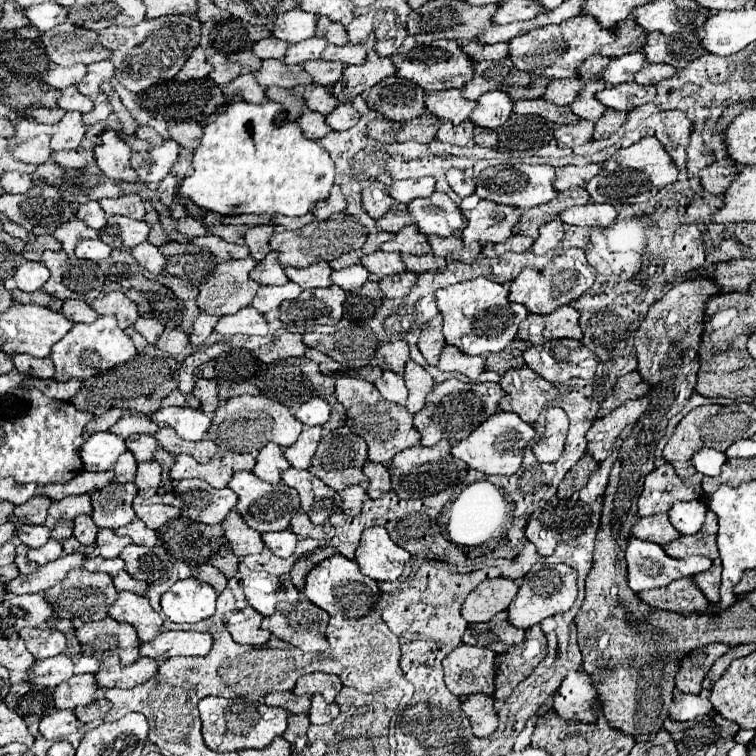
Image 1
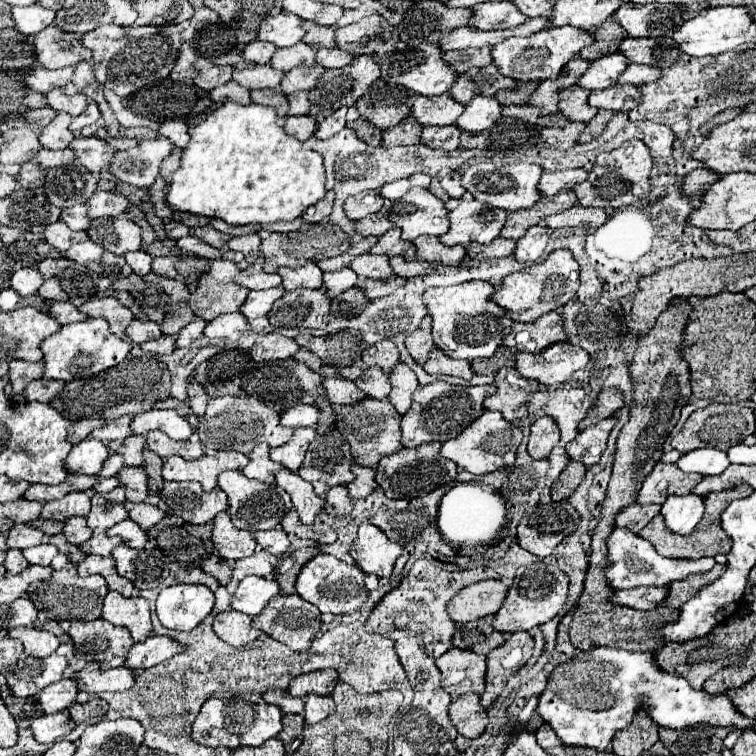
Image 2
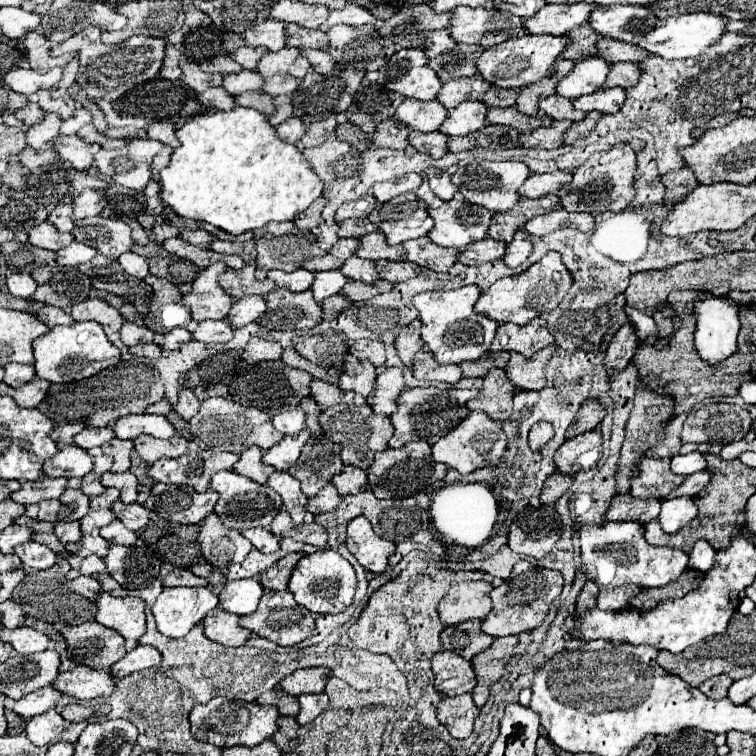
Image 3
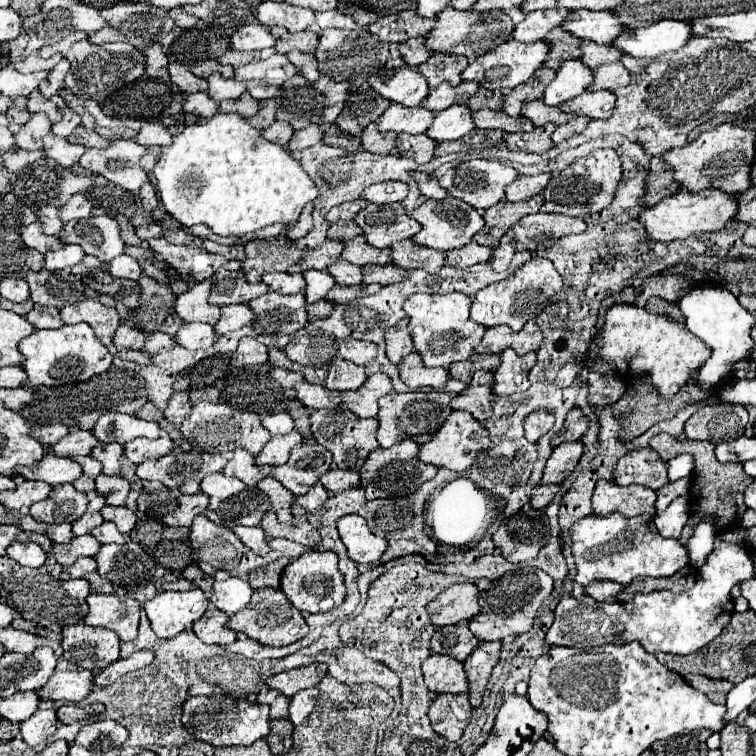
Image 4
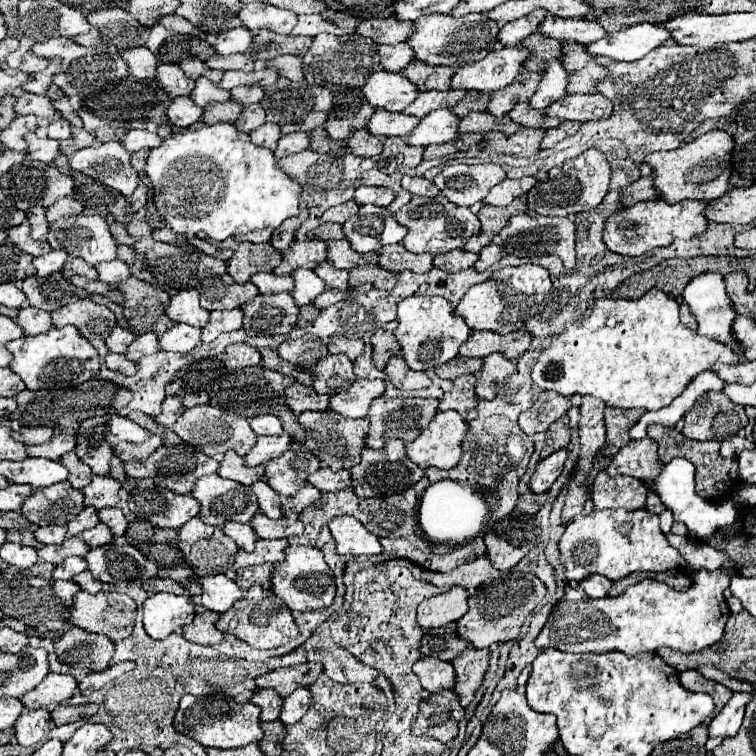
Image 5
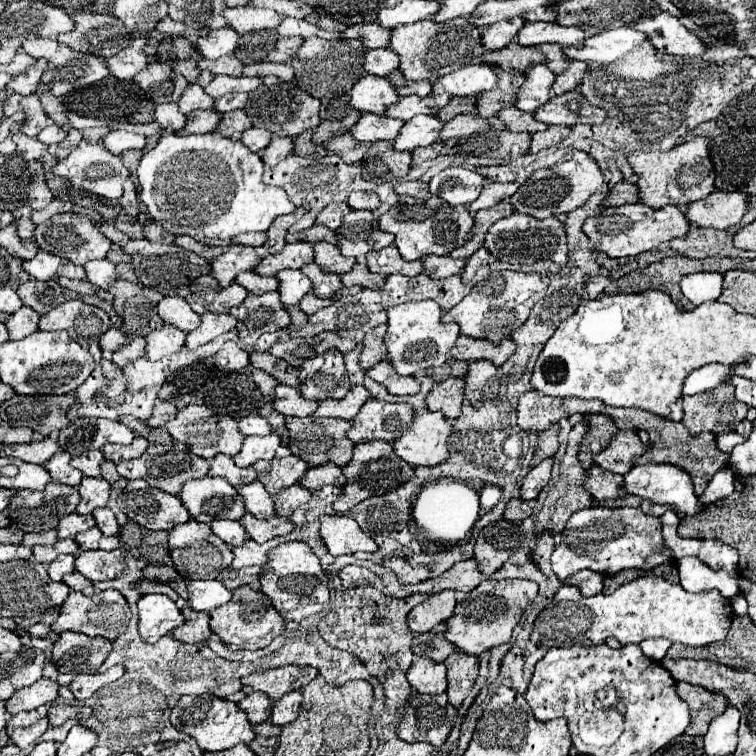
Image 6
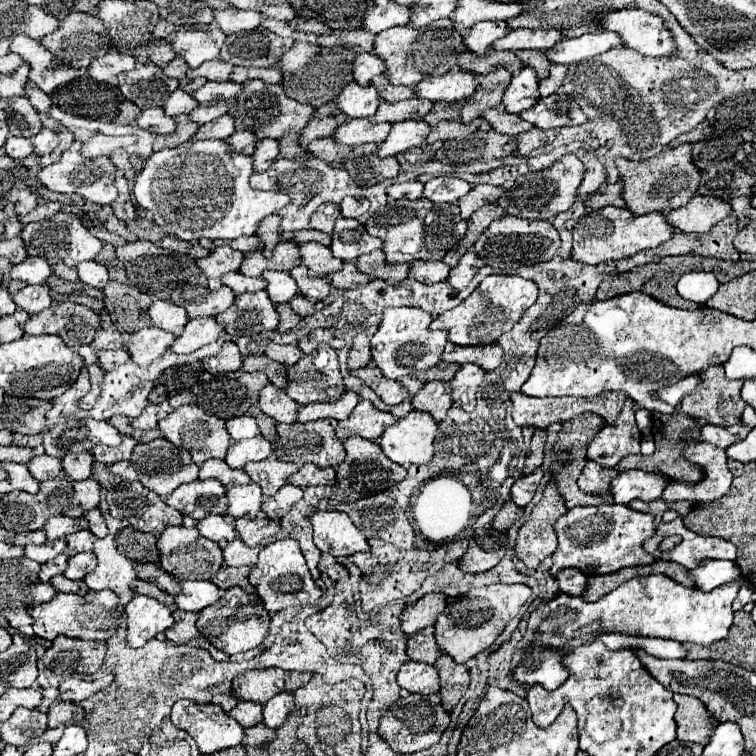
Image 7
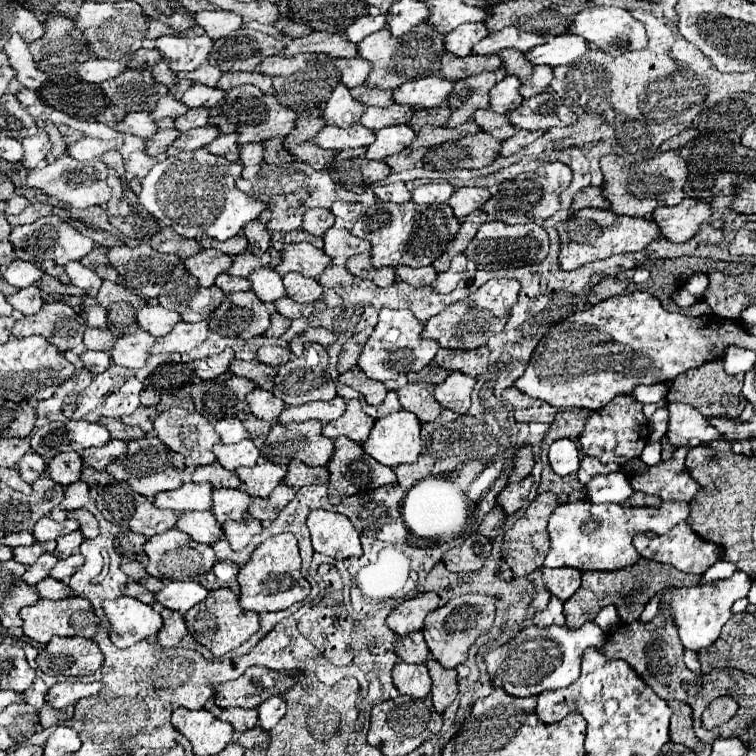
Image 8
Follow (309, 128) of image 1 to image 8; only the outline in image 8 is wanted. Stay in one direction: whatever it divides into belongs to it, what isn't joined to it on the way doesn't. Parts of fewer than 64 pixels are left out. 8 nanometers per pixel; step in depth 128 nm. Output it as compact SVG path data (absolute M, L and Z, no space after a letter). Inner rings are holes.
M222 134L218 136L212 144L206 146L212 154L222 154L228 160L238 160L240 154L240 146L238 146L238 134Z

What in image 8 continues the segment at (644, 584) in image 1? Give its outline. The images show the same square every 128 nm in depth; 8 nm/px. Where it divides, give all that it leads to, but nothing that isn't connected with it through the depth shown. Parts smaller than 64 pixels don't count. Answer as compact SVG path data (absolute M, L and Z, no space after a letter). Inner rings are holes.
M568 502L558 506L554 510L548 532L552 540L552 548L546 556L544 566L548 568L560 568L560 566L572 566L582 572L586 570L620 570L626 566L632 566L640 560L638 550L634 550L632 540L636 534L642 532L666 532L670 530L660 526L660 518L680 518L678 508L686 508L686 514L690 512L688 504L684 502L662 502L660 508L626 508L620 504L588 504L588 502Z

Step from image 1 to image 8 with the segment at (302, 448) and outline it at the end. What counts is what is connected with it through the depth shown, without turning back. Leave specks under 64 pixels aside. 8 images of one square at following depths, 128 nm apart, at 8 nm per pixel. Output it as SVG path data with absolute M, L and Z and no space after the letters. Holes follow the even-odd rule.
M244 440L232 446L226 444L216 444L214 446L214 454L218 458L218 462L226 468L226 470L236 470L240 466L254 466L258 456L260 456L260 448L256 446L254 440Z

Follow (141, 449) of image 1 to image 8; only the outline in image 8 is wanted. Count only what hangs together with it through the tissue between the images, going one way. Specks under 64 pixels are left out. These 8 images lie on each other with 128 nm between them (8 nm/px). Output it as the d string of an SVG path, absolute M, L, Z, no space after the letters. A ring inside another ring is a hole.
M64 452L64 454L56 454L50 462L48 462L48 476L62 484L62 486L68 486L72 482L78 482L80 480L80 474L82 474L82 458L78 452Z

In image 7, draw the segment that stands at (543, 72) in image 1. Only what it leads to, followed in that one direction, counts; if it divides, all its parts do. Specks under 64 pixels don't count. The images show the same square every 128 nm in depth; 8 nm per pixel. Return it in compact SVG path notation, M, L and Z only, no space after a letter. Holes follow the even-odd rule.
M450 70L444 76L424 78L416 84L416 96L430 102L460 102L470 98L478 88L478 74Z

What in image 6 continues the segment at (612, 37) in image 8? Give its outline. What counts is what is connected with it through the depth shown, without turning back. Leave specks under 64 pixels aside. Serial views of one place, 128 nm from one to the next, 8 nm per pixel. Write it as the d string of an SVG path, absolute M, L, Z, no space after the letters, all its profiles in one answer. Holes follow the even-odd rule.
M660 12L650 18L640 18L634 28L648 34L652 46L664 54L700 56L708 48L708 44L704 44L700 36L690 32L676 16L668 12Z

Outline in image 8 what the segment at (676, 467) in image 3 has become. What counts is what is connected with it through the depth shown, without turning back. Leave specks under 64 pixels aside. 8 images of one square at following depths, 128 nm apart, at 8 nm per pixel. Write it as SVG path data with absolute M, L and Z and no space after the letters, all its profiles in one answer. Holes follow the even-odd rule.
M620 470L612 474L596 476L594 480L590 480L586 488L594 504L606 504L606 502L622 504L626 502L626 498L630 498L630 494L634 494L634 488L630 486L628 476Z

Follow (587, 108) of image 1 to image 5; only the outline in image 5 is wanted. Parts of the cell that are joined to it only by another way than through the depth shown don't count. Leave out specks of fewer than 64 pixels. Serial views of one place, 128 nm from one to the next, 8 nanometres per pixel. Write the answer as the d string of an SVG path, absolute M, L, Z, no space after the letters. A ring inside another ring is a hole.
M522 102L518 106L514 106L514 110L510 110L508 114L514 122L522 124L522 126L528 126L528 128L556 128L562 124L560 118L554 118L554 116L548 116L544 114L542 110L534 110L528 102Z

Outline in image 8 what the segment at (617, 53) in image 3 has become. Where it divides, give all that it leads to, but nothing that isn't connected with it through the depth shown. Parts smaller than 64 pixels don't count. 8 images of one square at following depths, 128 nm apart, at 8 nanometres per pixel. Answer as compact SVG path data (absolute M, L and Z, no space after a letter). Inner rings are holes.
M502 50L500 52L504 68L508 70L508 74L514 74L522 80L528 80L530 74L534 72L534 66L530 66L530 62L526 62L526 56L518 50Z

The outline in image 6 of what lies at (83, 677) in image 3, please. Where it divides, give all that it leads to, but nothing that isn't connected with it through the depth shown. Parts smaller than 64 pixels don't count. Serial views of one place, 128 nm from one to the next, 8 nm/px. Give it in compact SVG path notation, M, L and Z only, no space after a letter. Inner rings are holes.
M40 678L32 686L22 688L16 694L12 694L10 700L6 700L6 710L10 714L18 714L18 712L34 710L42 704L52 704L58 698L58 688L60 688L58 682L50 678Z

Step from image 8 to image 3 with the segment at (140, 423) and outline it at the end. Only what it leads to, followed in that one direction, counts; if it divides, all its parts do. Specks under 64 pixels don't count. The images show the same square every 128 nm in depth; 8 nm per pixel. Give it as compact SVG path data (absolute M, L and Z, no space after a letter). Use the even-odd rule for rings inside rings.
M182 388L180 390L180 400L174 406L174 410L184 418L190 420L198 410L200 410L200 400L194 396L194 392L190 388Z

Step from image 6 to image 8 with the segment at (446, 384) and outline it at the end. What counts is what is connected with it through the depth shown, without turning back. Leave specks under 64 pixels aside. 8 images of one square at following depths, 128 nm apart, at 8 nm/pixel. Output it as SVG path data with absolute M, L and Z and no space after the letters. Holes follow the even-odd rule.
M406 384L398 388L398 398L402 408L416 414L418 420L432 422L442 410L442 406L434 402L434 390L436 386L430 384Z

